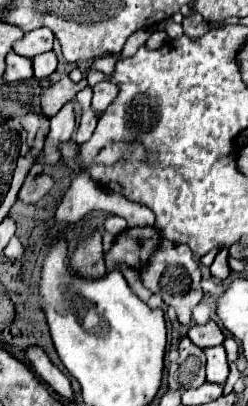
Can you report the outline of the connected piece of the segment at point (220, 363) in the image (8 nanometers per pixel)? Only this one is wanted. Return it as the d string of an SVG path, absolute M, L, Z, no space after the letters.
M214 346L214 348L204 348L204 354L208 358L206 364L206 380L208 382L216 382L216 384L224 384L224 380L228 378L228 360L226 360L226 352L224 346Z

